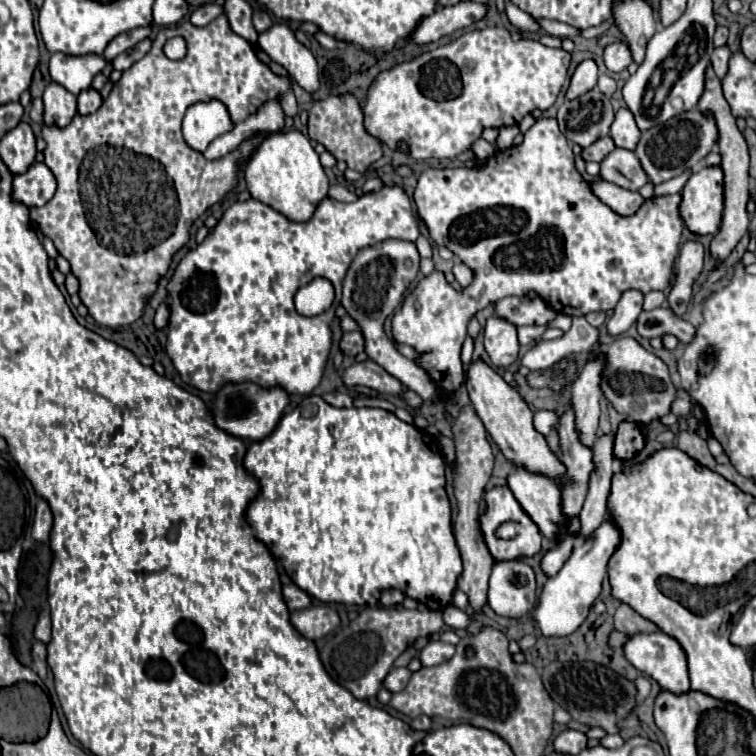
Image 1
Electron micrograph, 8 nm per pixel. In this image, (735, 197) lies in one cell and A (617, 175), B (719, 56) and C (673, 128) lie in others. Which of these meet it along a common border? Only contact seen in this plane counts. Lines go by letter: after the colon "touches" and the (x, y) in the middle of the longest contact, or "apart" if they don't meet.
A: apart
B: touches (715, 73)
C: touches (714, 121)

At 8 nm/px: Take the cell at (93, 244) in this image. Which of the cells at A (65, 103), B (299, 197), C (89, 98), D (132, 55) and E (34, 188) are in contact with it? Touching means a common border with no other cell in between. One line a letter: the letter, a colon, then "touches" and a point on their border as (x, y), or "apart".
A: touches (59, 125)
B: touches (253, 149)
C: touches (91, 113)
D: touches (139, 59)
E: touches (55, 186)

